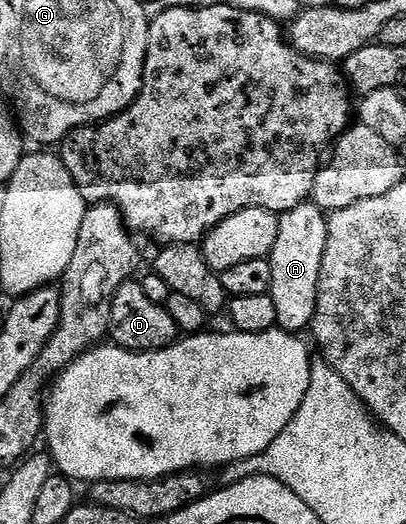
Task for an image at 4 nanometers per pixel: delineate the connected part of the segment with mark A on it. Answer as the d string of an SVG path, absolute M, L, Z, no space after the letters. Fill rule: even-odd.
M312 201L302 203L296 209L284 211L278 215L278 232L276 245L272 249L269 260L272 265L272 305L276 305L276 321L278 327L287 333L302 333L314 322L316 305L318 304L318 286L320 285L320 261L324 261L324 245L328 245L328 215Z

